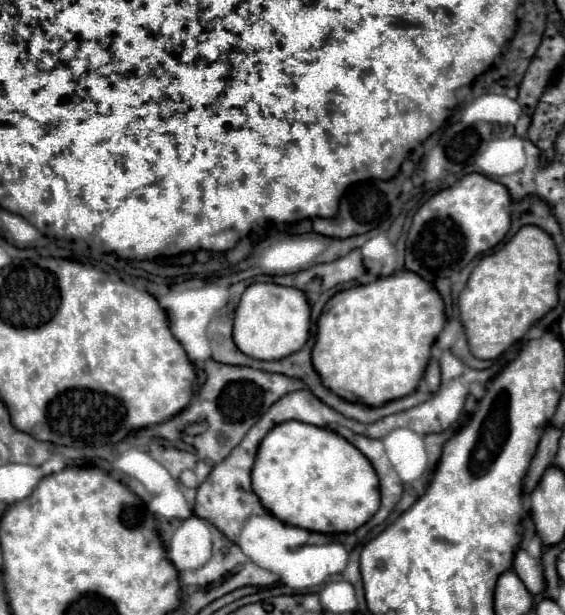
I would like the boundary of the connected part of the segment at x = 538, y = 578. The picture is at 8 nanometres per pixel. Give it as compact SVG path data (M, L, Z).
M519 550L519 552L515 554L515 560L513 560L513 570L517 572L517 576L521 578L521 582L525 584L525 588L527 588L533 596L545 592L547 582L545 582L543 564L541 564L539 558L533 558L533 556L529 556L525 550Z

